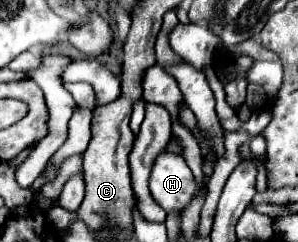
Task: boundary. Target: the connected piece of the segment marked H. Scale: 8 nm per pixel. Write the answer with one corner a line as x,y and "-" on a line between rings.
161,151
151,171
149,189
153,199
159,203
159,207
163,207
165,213
175,211
177,215
181,215
183,207
187,207
187,203
191,203
191,199
199,195
199,191
207,193
207,183
195,183
195,177
183,157

